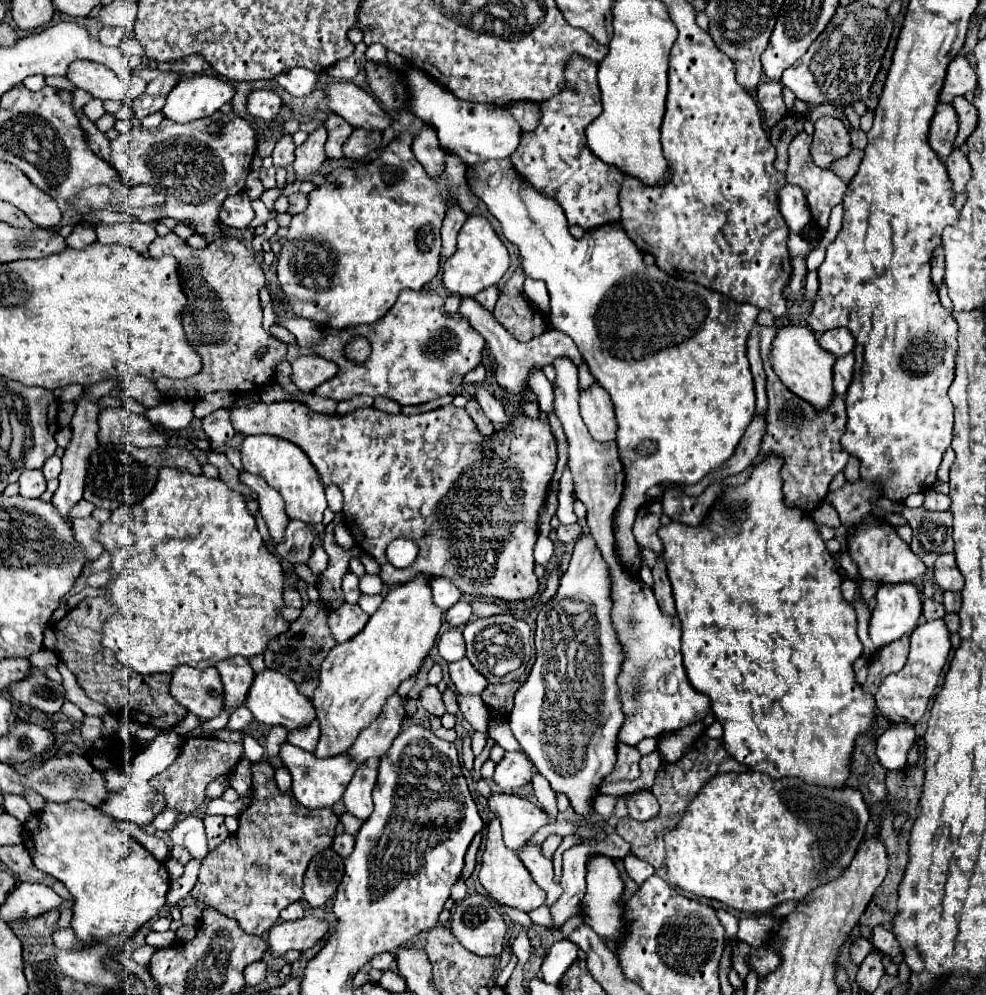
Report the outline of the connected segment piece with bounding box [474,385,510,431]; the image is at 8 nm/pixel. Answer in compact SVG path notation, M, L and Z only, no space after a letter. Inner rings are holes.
M476 385L474 389L476 389L476 401L480 403L482 411L484 411L484 413L488 415L488 419L492 421L494 429L496 429L496 431L504 431L504 429L508 429L508 427L510 427L510 419L506 417L506 411L504 411L502 403L496 401L484 387Z

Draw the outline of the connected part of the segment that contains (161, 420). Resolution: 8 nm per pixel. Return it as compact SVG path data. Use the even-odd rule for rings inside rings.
M168 399L154 409L148 409L146 417L152 419L150 423L162 425L166 429L184 429L194 417L192 409L194 409L194 401L190 399Z

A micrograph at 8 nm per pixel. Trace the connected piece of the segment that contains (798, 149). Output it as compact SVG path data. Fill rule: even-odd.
M798 133L794 137L794 141L790 143L790 149L788 149L788 171L786 171L786 179L788 183L792 185L798 185L804 195L806 195L806 201L808 201L808 209L812 213L812 219L824 229L828 225L828 217L830 217L830 211L834 205L842 203L842 197L846 193L846 183L834 173L834 171L828 171L828 169L820 169L814 161L812 161L812 155L810 155L810 145L812 145L812 137L808 133Z

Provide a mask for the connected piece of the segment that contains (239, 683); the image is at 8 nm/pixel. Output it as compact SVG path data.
M232 657L226 661L220 661L216 665L222 685L224 685L224 709L240 707L248 695L248 687L252 685L254 671L244 657Z

